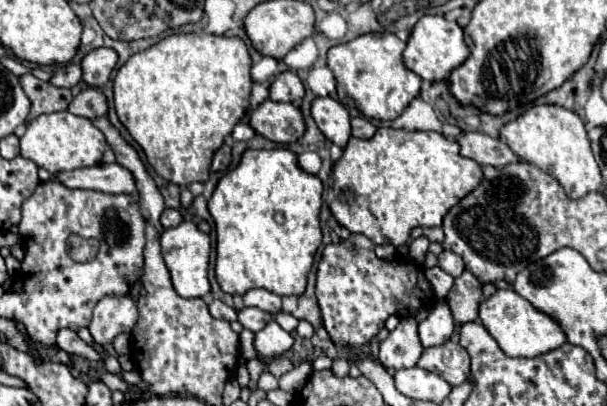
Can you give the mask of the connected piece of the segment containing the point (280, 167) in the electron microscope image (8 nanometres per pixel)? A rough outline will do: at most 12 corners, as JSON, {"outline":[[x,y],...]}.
{"outline":[[290,149],[218,181],[222,291],[302,295],[322,181]]}

